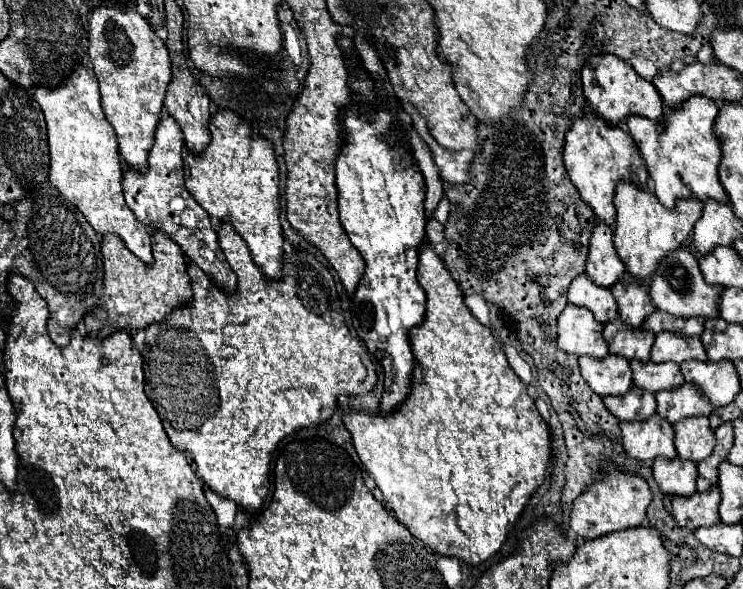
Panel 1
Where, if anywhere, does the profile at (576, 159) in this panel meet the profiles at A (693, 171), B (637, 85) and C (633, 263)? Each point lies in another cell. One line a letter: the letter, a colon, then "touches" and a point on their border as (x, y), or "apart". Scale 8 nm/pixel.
A: touches (639, 152)
B: touches (605, 119)
C: touches (614, 194)

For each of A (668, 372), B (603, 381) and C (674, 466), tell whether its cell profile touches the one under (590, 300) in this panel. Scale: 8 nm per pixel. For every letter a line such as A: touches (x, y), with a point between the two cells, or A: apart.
A: apart
B: apart
C: apart

